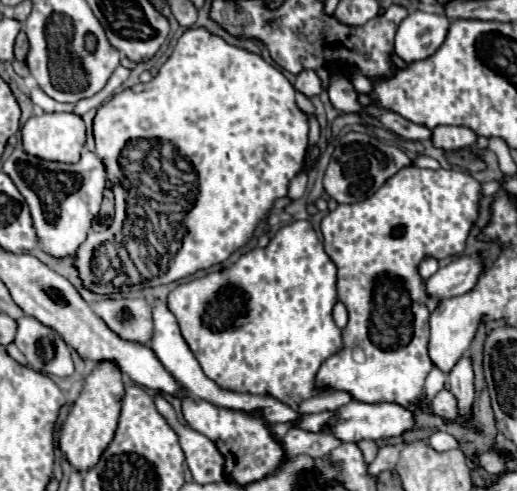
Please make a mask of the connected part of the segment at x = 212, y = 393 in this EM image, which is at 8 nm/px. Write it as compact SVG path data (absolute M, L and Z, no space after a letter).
M154 302L152 304L152 310L154 310L154 338L150 342L150 348L152 352L156 354L156 358L164 364L164 368L176 378L178 384L184 386L184 390L188 390L194 398L202 398L202 400L208 400L216 406L222 406L222 408L234 408L234 410L244 410L244 412L254 412L254 410L264 410L264 416L270 424L278 424L278 422L290 422L290 420L296 420L298 418L298 412L294 412L290 406L270 398L270 396L252 396L252 394L236 394L236 392L228 392L228 390L222 390L218 388L212 380L208 380L198 364L198 360L194 358L192 350L188 348L186 340L182 338L180 334L180 328L178 328L178 322L174 318L174 314L168 310L166 302Z

